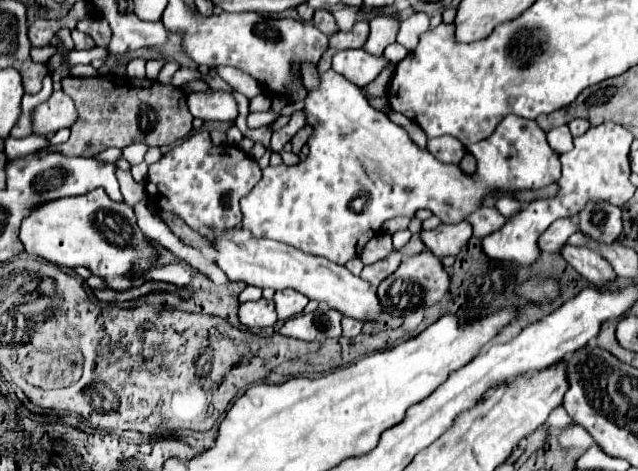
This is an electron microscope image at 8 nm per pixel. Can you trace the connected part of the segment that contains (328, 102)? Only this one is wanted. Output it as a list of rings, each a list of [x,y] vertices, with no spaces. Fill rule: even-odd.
[[[331,69],[319,75],[319,85],[315,89],[307,91],[303,111],[305,125],[313,127],[313,133],[307,139],[311,155],[293,167],[279,165],[263,169],[261,181],[241,199],[243,229],[249,229],[255,237],[287,243],[305,253],[327,257],[339,265],[359,257],[361,251],[357,251],[357,245],[367,243],[387,219],[401,215],[413,217],[419,209],[429,209],[443,223],[459,223],[467,213],[475,211],[487,195],[513,195],[521,189],[539,189],[555,183],[561,175],[559,155],[555,151],[551,153],[545,133],[537,127],[535,121],[527,121],[515,115],[507,115],[487,141],[469,145],[469,153],[477,159],[477,173],[465,175],[457,165],[441,163],[427,149],[419,149],[407,131],[391,123],[385,113],[375,111],[367,103],[359,87],[347,83],[347,79],[335,75]],[[357,199],[361,199],[361,213],[351,209],[359,207]]]

